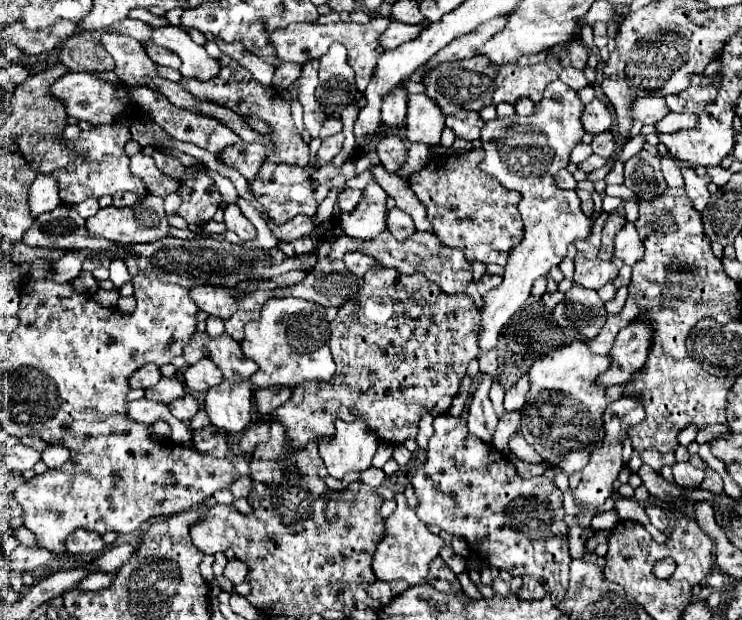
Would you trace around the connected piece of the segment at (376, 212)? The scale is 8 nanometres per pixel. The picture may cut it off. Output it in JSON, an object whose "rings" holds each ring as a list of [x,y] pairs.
{"rings":[[[370,181],[364,195],[350,213],[342,213],[338,227],[344,235],[352,239],[372,239],[386,229],[386,193],[376,183]]]}

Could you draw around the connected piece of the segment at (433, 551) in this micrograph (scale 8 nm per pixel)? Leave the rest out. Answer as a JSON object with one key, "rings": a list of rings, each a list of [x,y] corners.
{"rings":[[[402,493],[396,495],[396,503],[398,507],[386,519],[386,533],[374,553],[372,569],[376,579],[380,581],[406,581],[410,585],[420,585],[426,583],[430,561],[438,557],[440,549],[444,547],[444,541],[426,529],[426,523],[416,517],[414,509],[408,507],[406,497]]]}

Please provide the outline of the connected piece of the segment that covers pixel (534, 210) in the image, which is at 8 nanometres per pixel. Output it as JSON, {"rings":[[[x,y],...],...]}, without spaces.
{"rings":[[[556,79],[546,87],[542,101],[534,107],[534,115],[492,119],[480,131],[482,149],[486,151],[486,157],[480,163],[480,171],[498,179],[506,189],[522,193],[518,207],[524,221],[524,239],[520,245],[508,251],[510,255],[504,267],[502,285],[484,295],[486,307],[482,313],[482,329],[478,341],[482,351],[496,347],[500,329],[528,299],[532,283],[546,275],[552,267],[560,265],[560,261],[566,257],[568,245],[590,237],[592,221],[582,213],[576,191],[562,191],[552,181],[552,175],[558,169],[568,167],[570,153],[584,135],[580,121],[582,109],[584,103],[580,101],[578,93]]]}

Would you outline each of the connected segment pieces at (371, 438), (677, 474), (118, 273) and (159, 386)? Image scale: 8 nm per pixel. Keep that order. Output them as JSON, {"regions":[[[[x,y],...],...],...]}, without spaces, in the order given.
{"regions":[[[[336,421],[336,437],[328,443],[320,443],[318,449],[328,475],[342,479],[346,473],[366,471],[372,465],[378,439],[374,433],[368,433],[366,423],[362,421]]],[[[688,461],[676,463],[672,469],[674,469],[674,481],[680,487],[698,487],[706,477],[706,473],[702,469],[692,467]]],[[[114,259],[110,263],[110,281],[116,285],[116,289],[120,289],[124,283],[130,281],[130,273],[128,273],[126,263],[122,259]]],[[[162,377],[154,387],[146,389],[146,397],[160,401],[160,403],[172,403],[174,399],[182,399],[188,391],[184,389],[184,381],[180,377]]]]}

